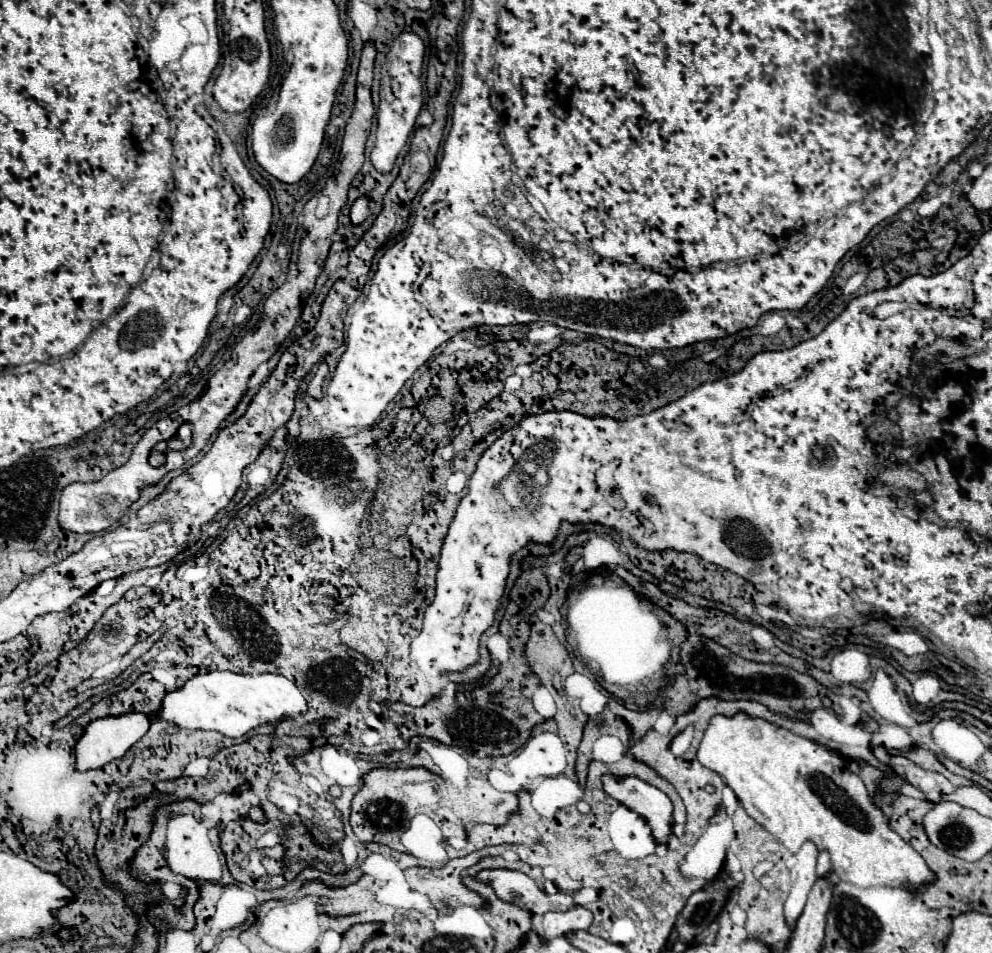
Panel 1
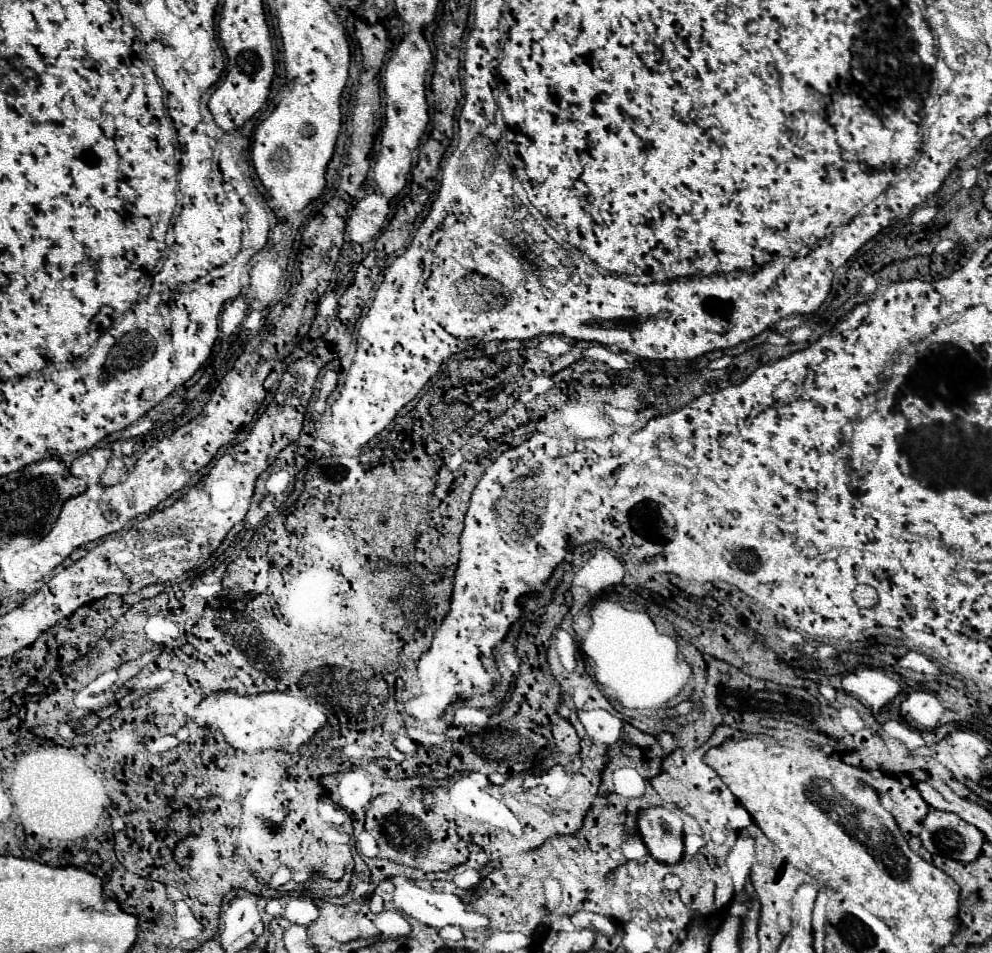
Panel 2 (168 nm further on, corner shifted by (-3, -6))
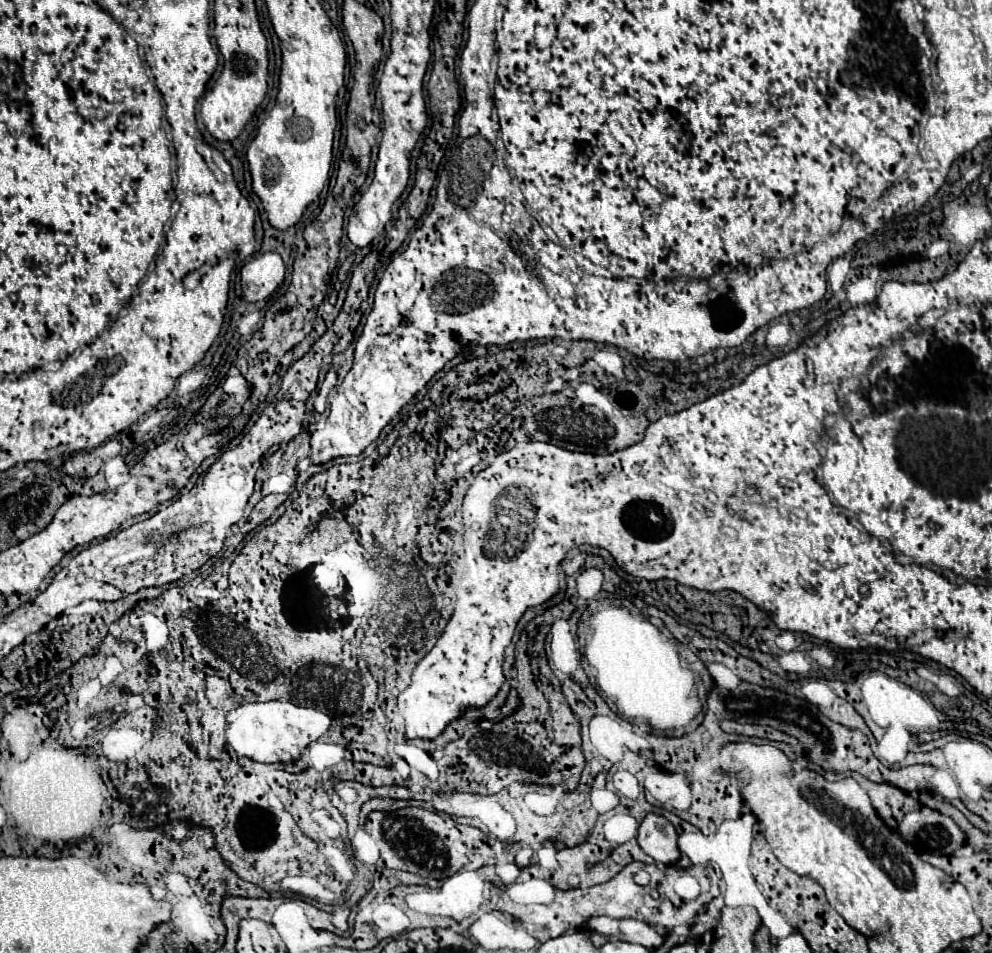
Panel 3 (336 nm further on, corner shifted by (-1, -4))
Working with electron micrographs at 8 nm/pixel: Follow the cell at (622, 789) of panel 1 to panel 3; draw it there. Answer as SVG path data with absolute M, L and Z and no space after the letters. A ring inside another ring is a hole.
M667 822L667 832L639 832L637 840L643 852L655 862L671 866L681 858L681 852L677 848L677 832L671 822Z

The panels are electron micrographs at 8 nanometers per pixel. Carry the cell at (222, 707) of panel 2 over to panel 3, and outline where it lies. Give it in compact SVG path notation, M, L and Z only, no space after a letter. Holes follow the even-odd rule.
M255 702L237 708L227 726L227 742L231 748L245 758L263 764L289 764L299 760L301 750L307 748L313 740L319 740L331 726L331 718L313 708L299 708L291 702Z

